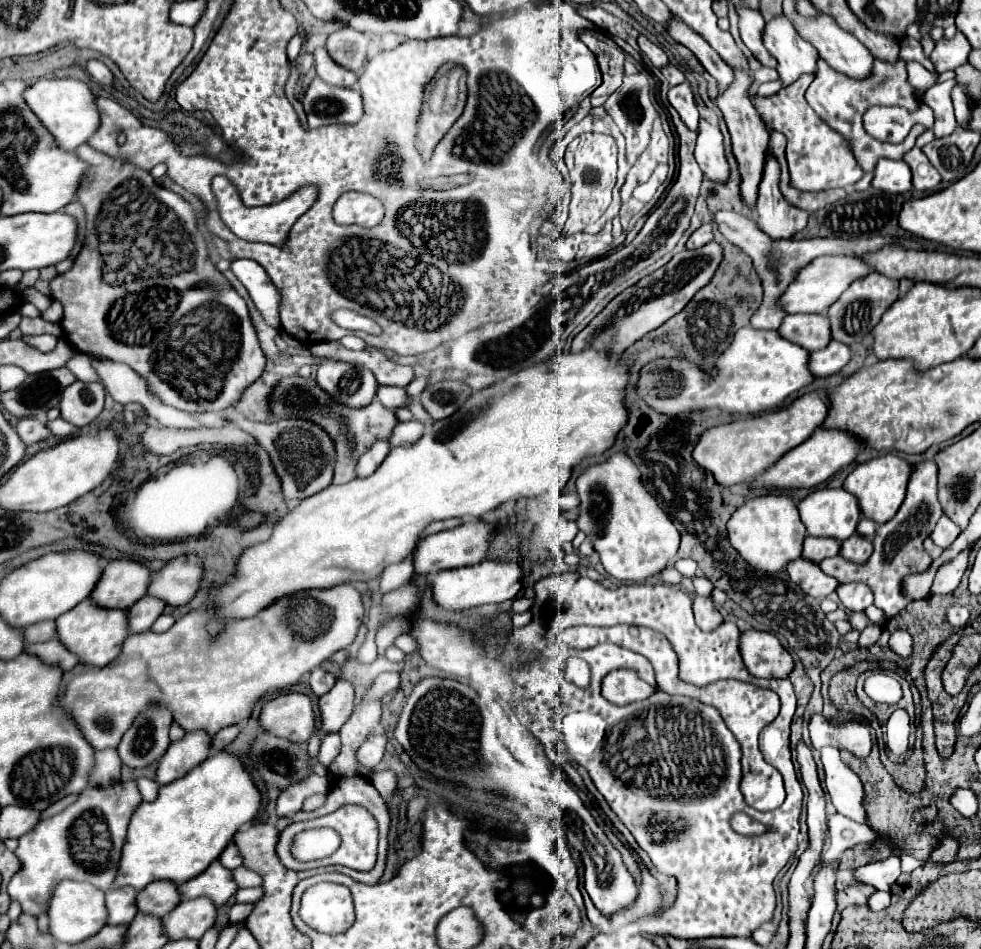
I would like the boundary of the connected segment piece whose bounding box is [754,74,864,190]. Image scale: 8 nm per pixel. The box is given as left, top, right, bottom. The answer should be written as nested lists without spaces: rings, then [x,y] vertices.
[[[802,74],[792,86],[782,88],[778,94],[762,98],[754,98],[754,106],[758,114],[764,118],[766,126],[772,130],[782,132],[788,138],[786,158],[790,166],[790,182],[792,186],[800,190],[828,190],[828,188],[846,188],[856,184],[862,178],[860,164],[852,156],[852,150],[848,150],[848,142],[836,134],[824,120],[818,118],[818,114],[808,108],[808,102],[804,98],[806,88],[810,86],[814,74]]]

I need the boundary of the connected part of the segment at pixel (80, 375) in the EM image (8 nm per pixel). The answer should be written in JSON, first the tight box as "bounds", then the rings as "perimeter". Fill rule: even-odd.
{"bounds":[64,354,102,382],"perimeter":[[[76,354],[76,356],[70,358],[64,366],[68,366],[68,370],[72,370],[72,374],[74,374],[78,380],[84,380],[84,382],[102,382],[100,376],[96,374],[96,370],[92,368],[90,360],[88,360],[84,354]]]}

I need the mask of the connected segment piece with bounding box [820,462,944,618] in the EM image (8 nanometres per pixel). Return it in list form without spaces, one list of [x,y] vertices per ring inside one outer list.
[[[918,462],[912,466],[912,474],[908,480],[908,490],[906,490],[906,498],[900,506],[900,510],[896,512],[896,516],[892,520],[888,520],[884,526],[876,528],[874,534],[874,552],[870,556],[870,560],[862,566],[852,564],[848,560],[844,560],[842,556],[832,556],[820,562],[820,568],[838,580],[838,584],[848,584],[848,582],[864,582],[870,586],[872,594],[874,594],[874,606],[878,606],[880,610],[884,610],[886,618],[894,618],[908,602],[906,598],[900,594],[900,582],[906,574],[914,574],[914,572],[922,572],[930,566],[932,558],[924,552],[924,538],[930,536],[930,532],[934,530],[938,518],[944,512],[940,510],[940,502],[938,502],[938,468],[934,462]]]

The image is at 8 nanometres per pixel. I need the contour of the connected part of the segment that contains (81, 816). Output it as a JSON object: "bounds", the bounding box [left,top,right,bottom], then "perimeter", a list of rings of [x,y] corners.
{"bounds":[8,780,142,916],"perimeter":[[[128,780],[110,788],[86,788],[66,810],[48,820],[40,820],[34,830],[18,840],[16,856],[22,868],[8,884],[10,898],[16,898],[26,914],[38,916],[48,910],[48,900],[56,884],[64,878],[90,882],[100,890],[108,890],[116,876],[130,816],[140,802],[142,794],[136,782]]]}

